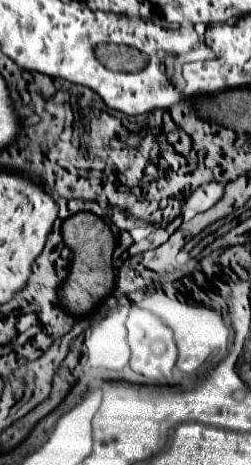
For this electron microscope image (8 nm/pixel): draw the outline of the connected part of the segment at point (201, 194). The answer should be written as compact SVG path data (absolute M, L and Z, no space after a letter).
M210 182L210 184L196 188L188 196L188 212L198 214L198 212L208 210L212 204L216 204L216 200L220 200L222 190L224 190L224 184L218 184L218 182Z

